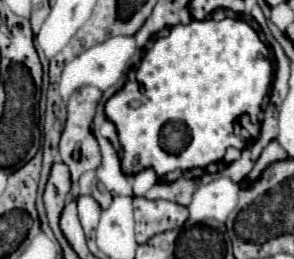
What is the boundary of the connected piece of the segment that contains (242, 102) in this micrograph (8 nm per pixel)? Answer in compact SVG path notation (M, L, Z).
M192 20L190 24L178 24L170 30L168 36L158 38L154 46L146 52L134 82L126 82L108 102L106 116L118 128L120 144L124 148L122 170L126 174L136 174L144 168L154 168L158 176L164 176L172 170L190 170L206 168L212 162L222 160L230 146L244 148L250 140L250 134L242 128L234 132L234 120L242 114L248 114L256 124L264 96L270 90L272 82L272 62L266 58L268 46L260 40L258 32L238 20Z

